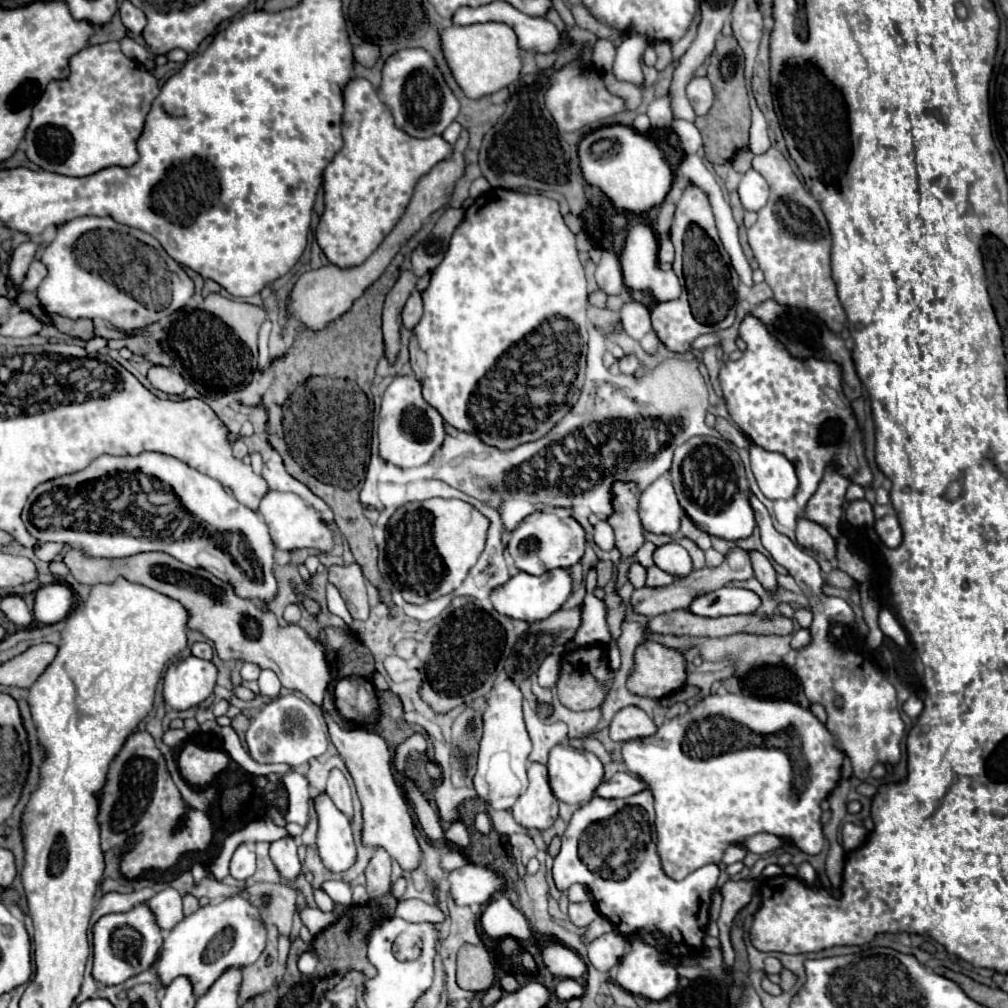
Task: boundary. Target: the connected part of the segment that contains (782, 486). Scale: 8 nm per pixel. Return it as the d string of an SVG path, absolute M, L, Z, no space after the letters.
M752 445L750 461L758 487L768 499L792 499L798 493L798 477L794 465L782 453L772 453Z

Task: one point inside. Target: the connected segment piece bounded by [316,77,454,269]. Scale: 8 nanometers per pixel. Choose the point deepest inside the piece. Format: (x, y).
(366, 188)

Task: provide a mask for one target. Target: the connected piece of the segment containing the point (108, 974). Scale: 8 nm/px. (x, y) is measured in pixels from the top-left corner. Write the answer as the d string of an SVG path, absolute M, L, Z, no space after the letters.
M140 903L132 911L126 911L126 913L104 915L94 925L92 933L94 933L92 977L100 985L118 985L118 983L124 983L126 979L146 971L152 965L152 961L164 941L164 935L158 929L148 903Z

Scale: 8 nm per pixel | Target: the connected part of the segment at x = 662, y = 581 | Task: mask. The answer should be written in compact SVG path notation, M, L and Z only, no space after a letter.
M654 565L654 567L648 569L646 585L648 585L648 587L662 587L662 585L670 585L670 583L674 583L674 579L676 579L674 575L664 573L664 571Z

